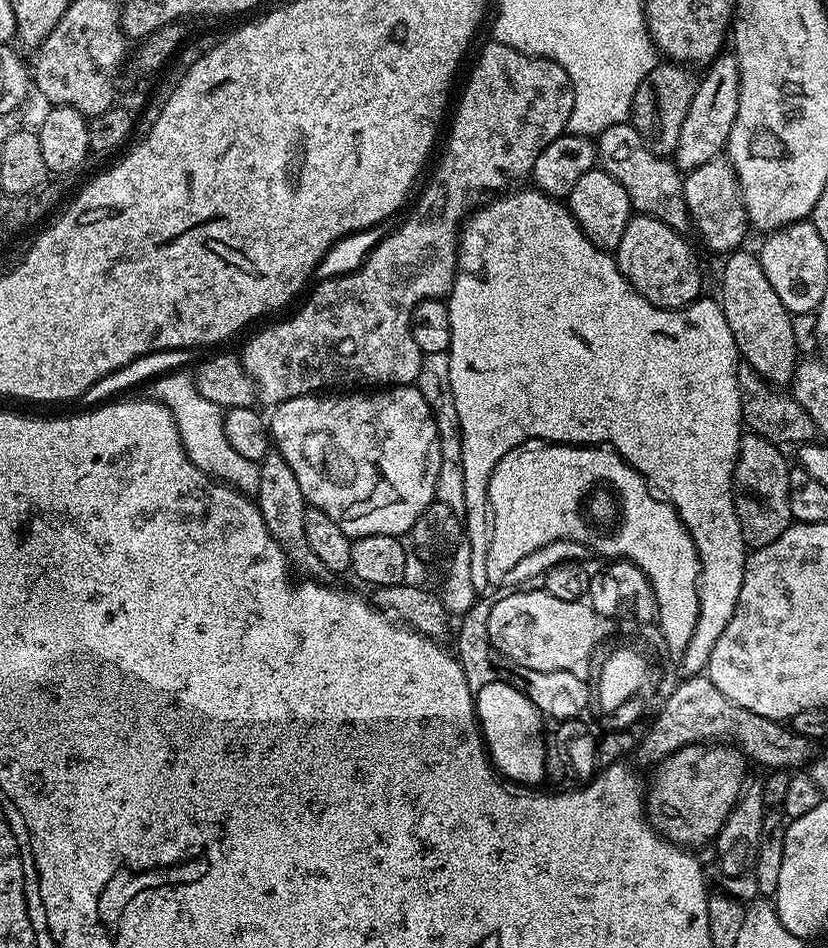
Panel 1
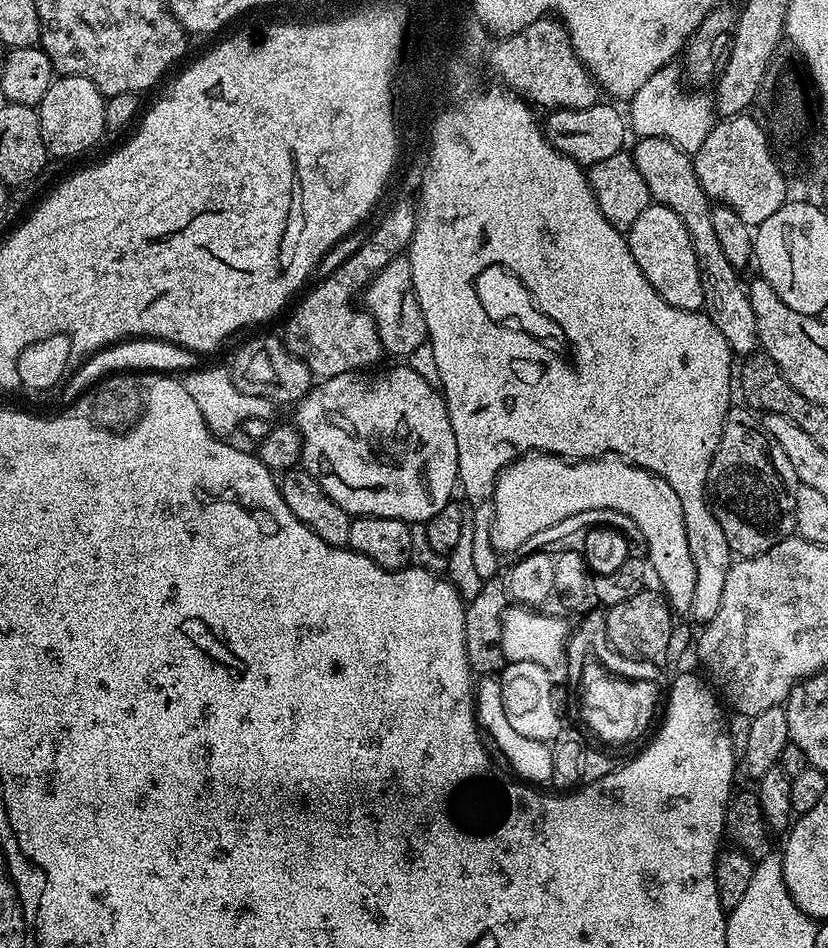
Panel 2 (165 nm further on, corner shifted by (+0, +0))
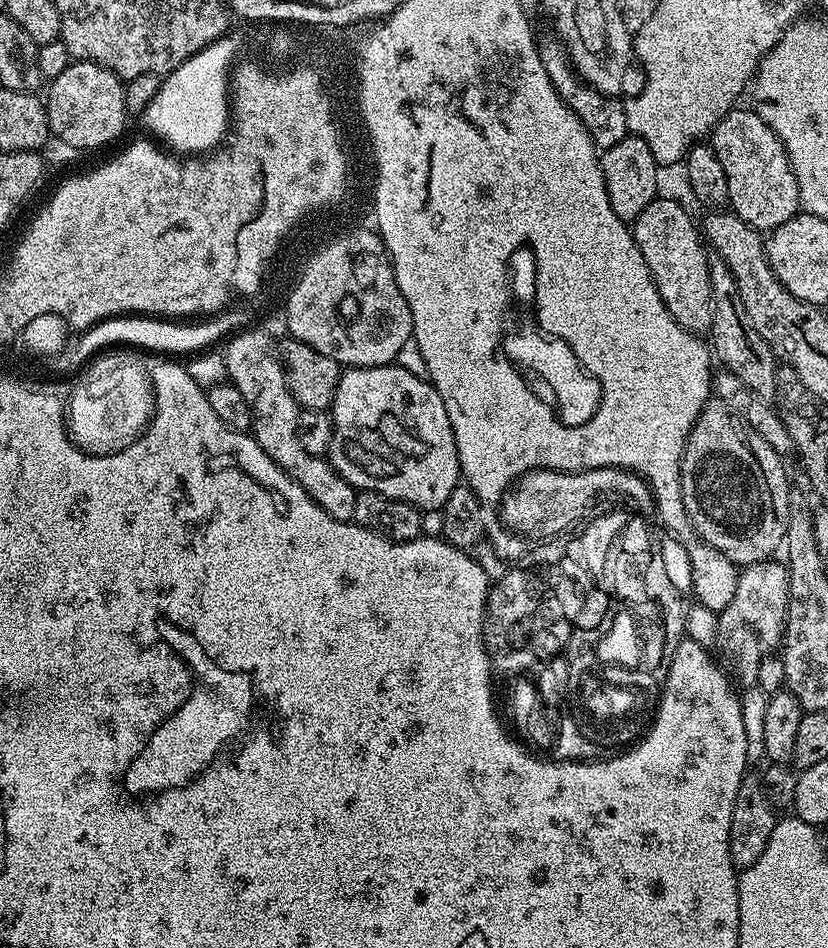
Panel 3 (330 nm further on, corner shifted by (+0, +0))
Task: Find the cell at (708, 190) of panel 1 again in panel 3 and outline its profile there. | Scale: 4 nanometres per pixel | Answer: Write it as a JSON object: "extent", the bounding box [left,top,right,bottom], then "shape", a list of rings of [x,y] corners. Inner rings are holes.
{"extent":[710,106,801,234],"shape":[[[737,106],[717,122],[710,143],[726,170],[728,204],[742,222],[767,234],[801,211],[798,182],[782,142],[751,107]]]}

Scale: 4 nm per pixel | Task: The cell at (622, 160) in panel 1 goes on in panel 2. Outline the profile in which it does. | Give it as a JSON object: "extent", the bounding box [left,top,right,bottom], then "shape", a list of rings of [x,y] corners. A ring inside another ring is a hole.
{"extent":[630,137,758,358],"shape":[[[639,137],[637,144],[630,148],[630,155],[638,174],[646,181],[653,201],[666,205],[686,226],[692,236],[692,244],[696,248],[696,257],[702,278],[702,294],[704,295],[703,313],[718,326],[718,334],[726,338],[733,353],[744,358],[755,353],[758,348],[756,339],[756,315],[754,306],[750,306],[748,289],[745,281],[740,281],[738,270],[730,266],[726,253],[722,250],[722,242],[714,235],[713,205],[708,195],[698,182],[698,174],[694,174],[694,166],[689,153],[678,150],[674,142],[666,142],[666,138]]]}

